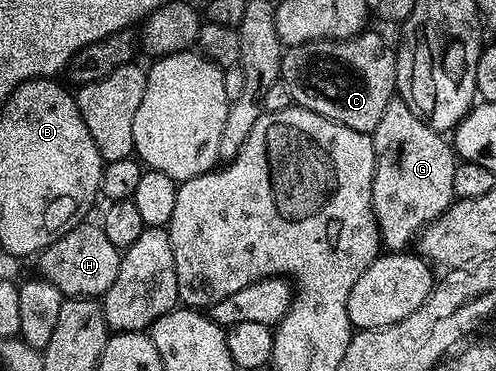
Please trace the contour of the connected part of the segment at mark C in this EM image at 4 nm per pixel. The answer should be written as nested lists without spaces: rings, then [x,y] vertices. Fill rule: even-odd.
[[[366,35],[328,42],[320,51],[311,51],[315,49],[307,45],[288,50],[282,61],[281,82],[289,89],[292,104],[349,129],[375,132],[385,105],[397,95],[395,56],[377,36]]]

